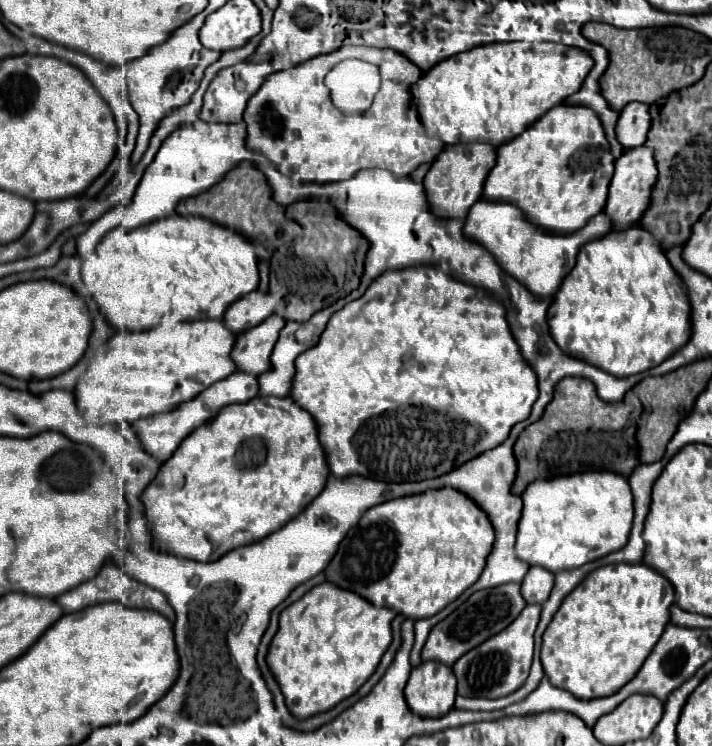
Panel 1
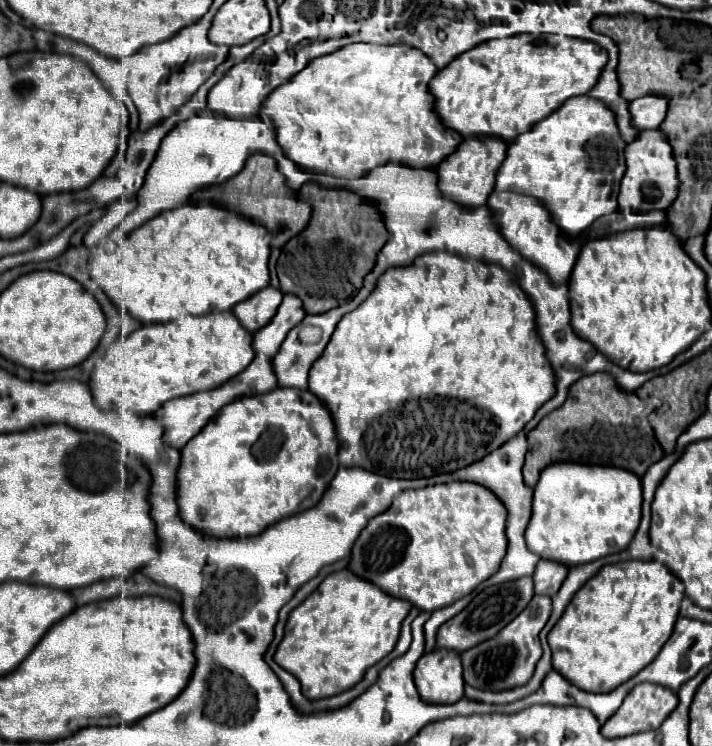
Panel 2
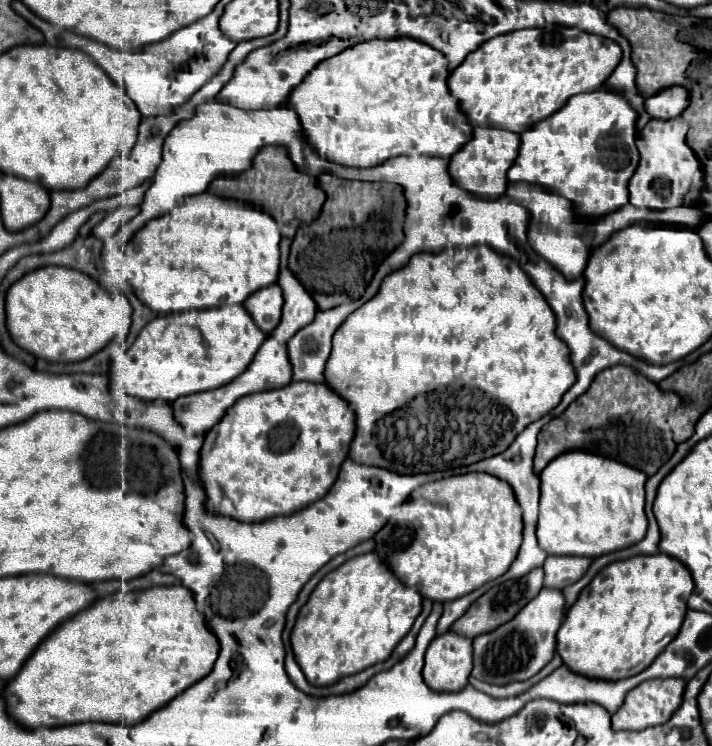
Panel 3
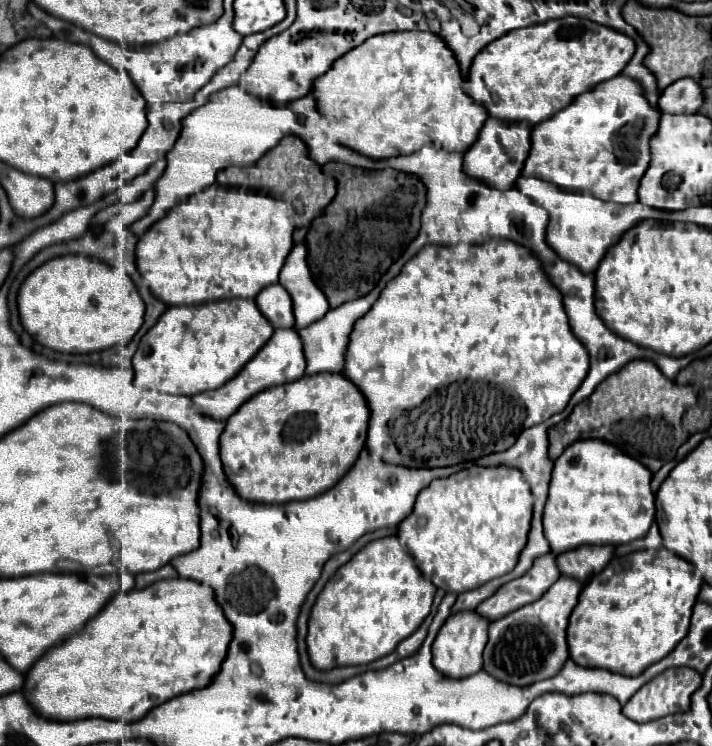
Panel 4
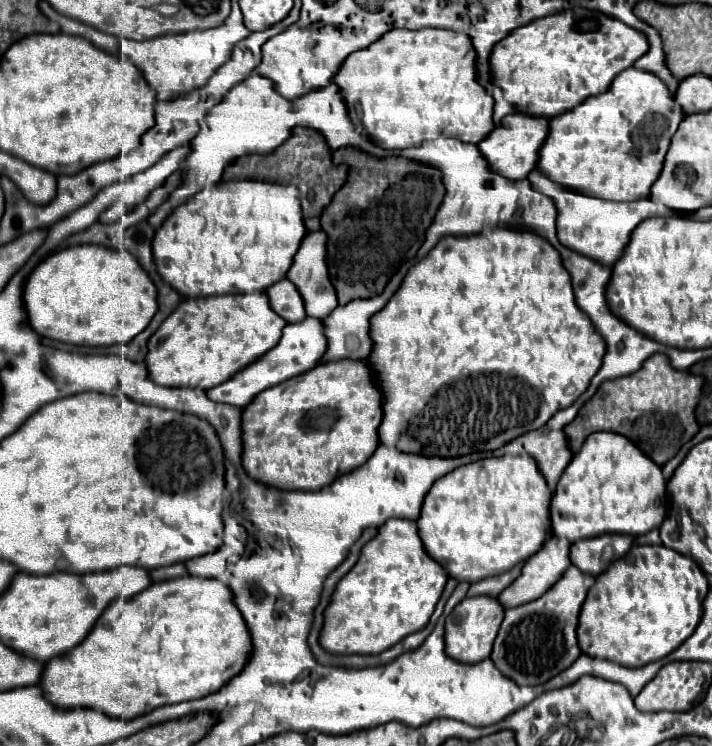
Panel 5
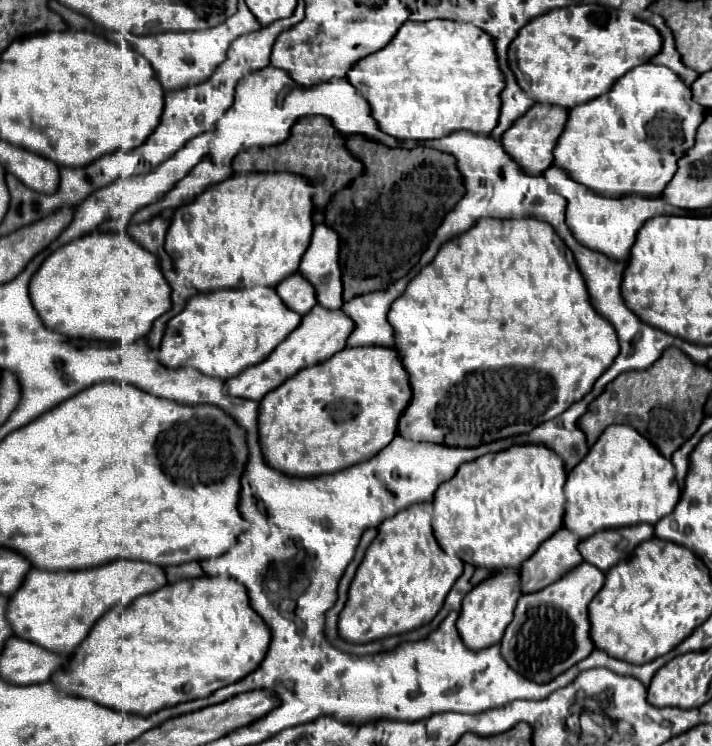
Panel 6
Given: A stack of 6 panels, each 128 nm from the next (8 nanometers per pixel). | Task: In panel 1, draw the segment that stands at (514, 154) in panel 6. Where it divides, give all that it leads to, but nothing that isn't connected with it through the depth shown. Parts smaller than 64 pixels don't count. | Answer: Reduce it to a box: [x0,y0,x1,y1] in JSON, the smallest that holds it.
[424,144,496,220]

